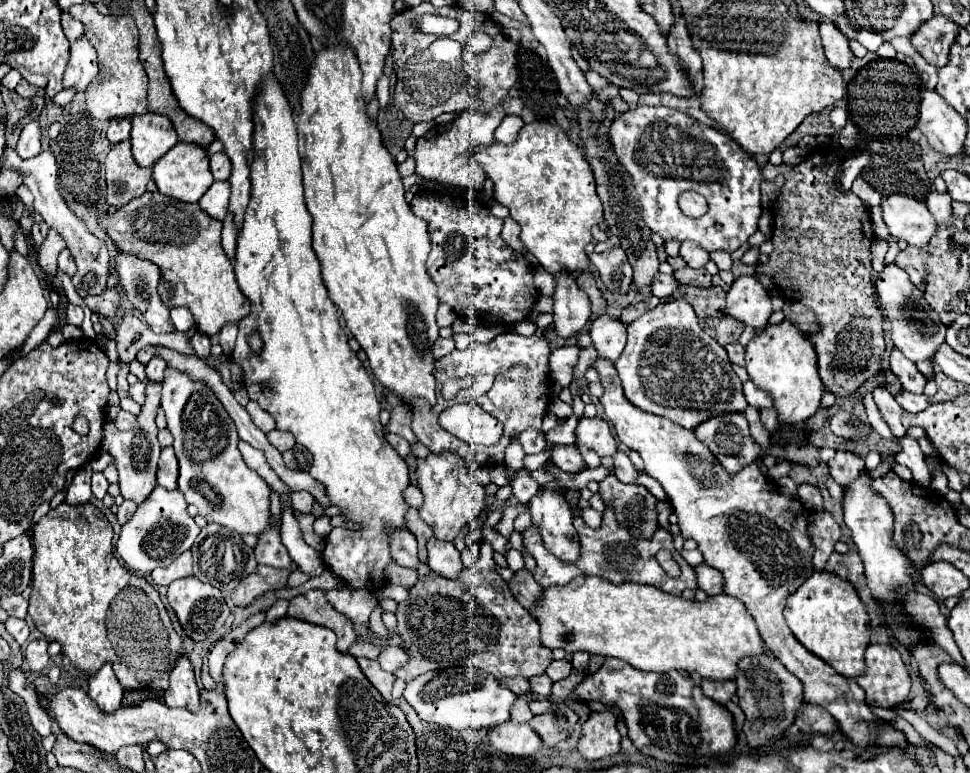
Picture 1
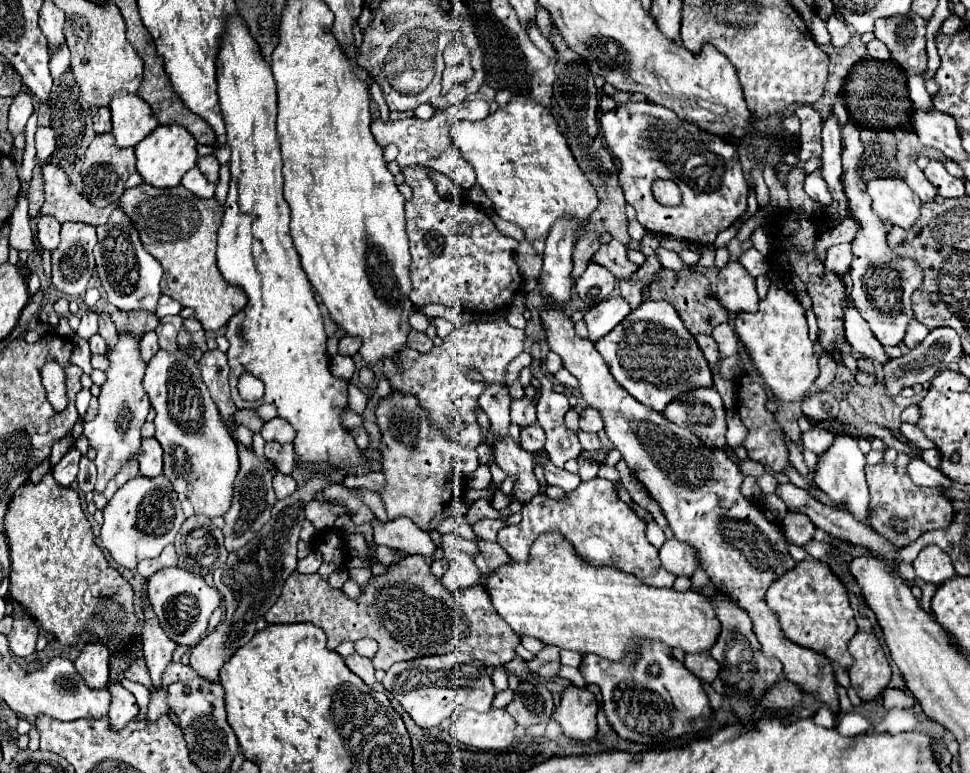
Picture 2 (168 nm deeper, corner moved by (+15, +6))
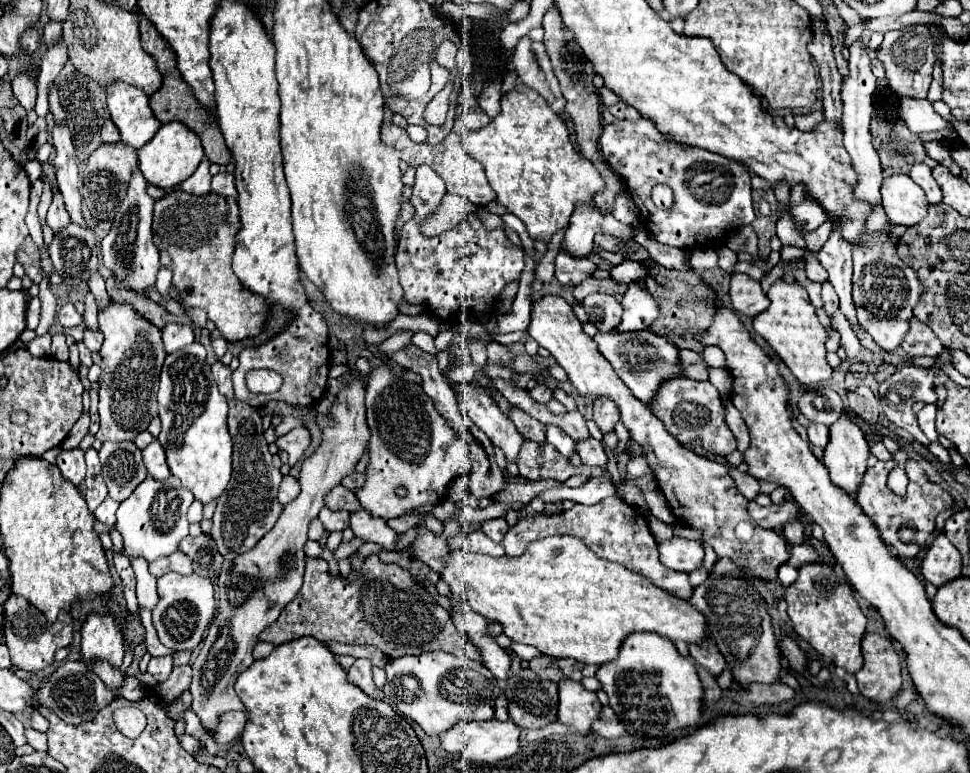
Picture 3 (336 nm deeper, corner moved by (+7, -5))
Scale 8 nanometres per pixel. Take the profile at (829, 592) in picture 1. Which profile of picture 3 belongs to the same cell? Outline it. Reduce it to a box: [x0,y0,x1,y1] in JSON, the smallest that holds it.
[785,563,867,673]

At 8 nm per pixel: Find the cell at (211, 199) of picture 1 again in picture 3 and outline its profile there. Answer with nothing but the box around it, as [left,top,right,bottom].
[175,159,211,195]

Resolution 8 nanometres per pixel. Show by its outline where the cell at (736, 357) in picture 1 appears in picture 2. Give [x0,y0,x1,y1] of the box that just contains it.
[695,336,719,364]

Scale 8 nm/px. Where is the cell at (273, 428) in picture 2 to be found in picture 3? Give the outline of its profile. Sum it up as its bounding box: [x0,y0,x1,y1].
[275,427,311,465]

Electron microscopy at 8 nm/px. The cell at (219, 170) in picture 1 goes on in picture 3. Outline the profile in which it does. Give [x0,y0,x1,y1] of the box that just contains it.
[213,173,237,197]

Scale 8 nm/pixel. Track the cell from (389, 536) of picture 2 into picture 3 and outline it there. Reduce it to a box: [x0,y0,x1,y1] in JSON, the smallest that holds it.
[351,509,399,551]

